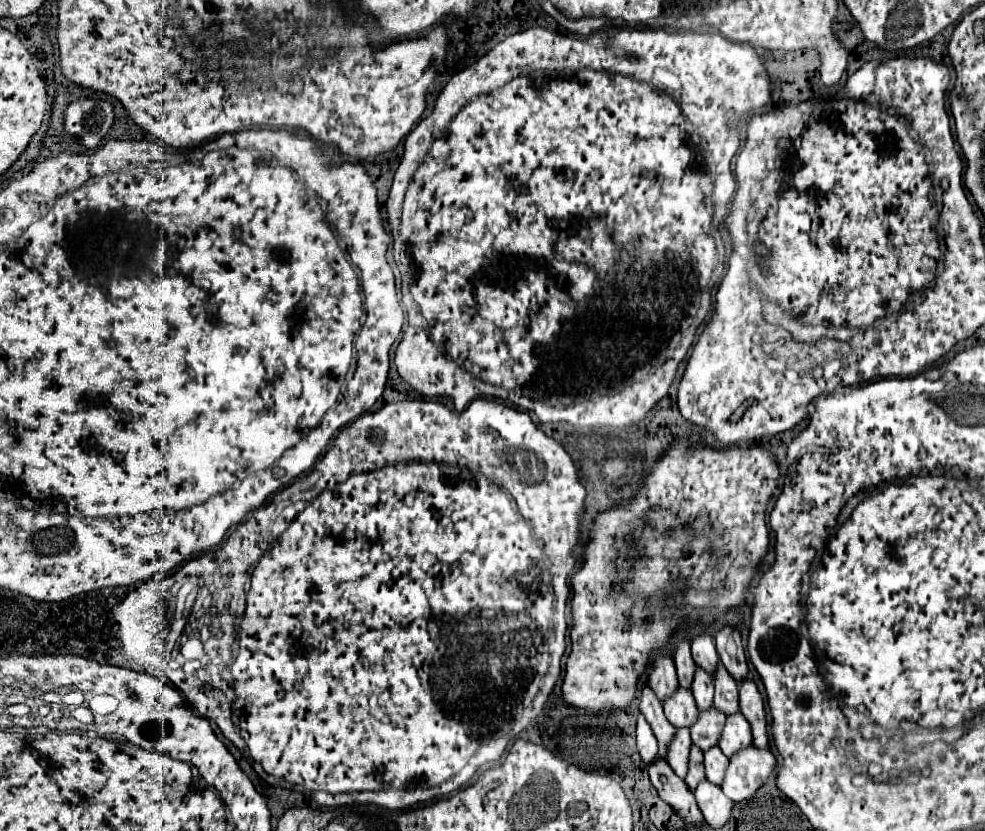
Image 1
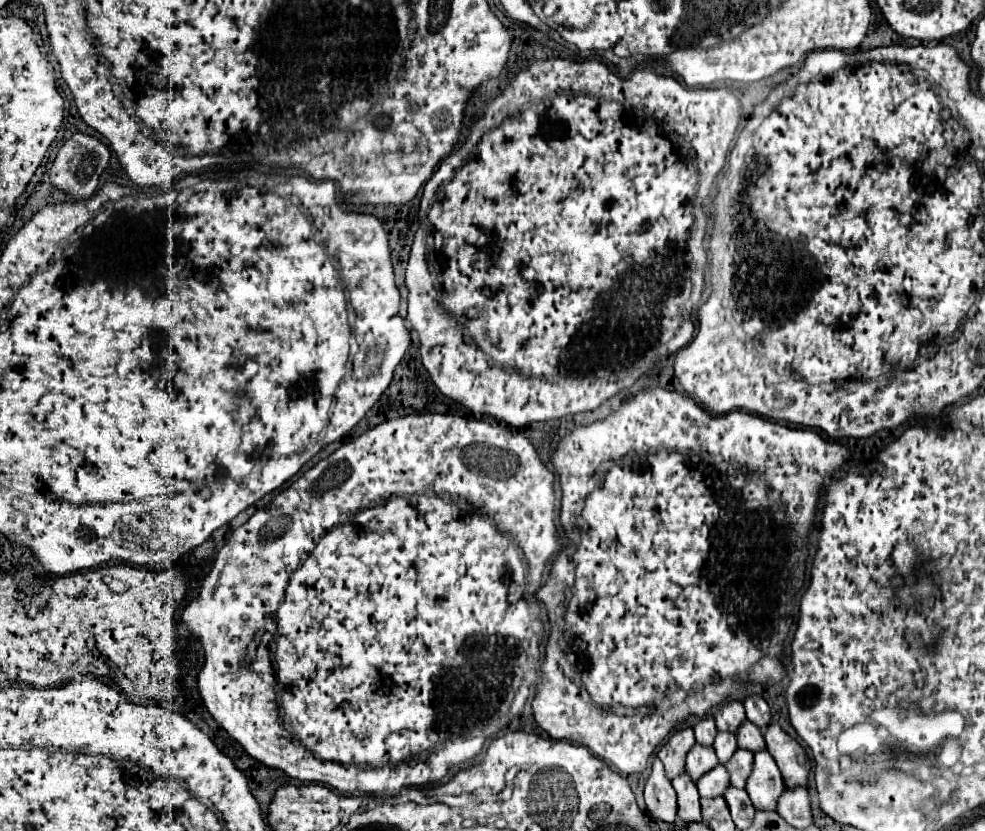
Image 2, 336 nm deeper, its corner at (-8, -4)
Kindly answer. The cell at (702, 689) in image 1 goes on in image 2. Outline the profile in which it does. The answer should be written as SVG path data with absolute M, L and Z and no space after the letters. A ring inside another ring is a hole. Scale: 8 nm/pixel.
M718 733L716 741L714 741L714 751L718 755L720 765L726 765L730 761L730 757L734 755L734 751L738 749L736 745L736 737L732 733Z

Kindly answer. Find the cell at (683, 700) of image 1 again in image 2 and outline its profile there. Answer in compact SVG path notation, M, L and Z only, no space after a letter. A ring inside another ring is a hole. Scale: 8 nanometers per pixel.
M698 743L692 747L692 751L686 759L686 771L694 783L698 783L698 779L706 771L712 771L716 765L718 765L718 757L714 755L714 747L702 747Z

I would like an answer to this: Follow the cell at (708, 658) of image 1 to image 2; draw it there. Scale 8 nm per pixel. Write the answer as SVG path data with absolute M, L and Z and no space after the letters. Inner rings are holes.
M730 701L730 703L726 703L724 707L718 707L714 719L716 719L718 731L730 731L730 733L736 733L738 727L742 725L742 719L746 719L744 707L742 707L742 703Z

